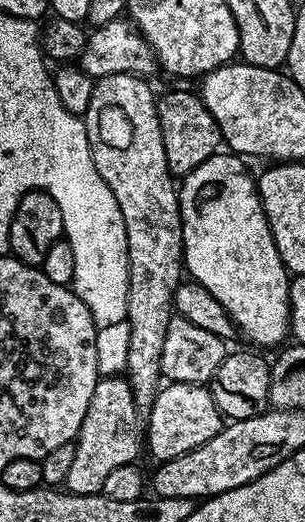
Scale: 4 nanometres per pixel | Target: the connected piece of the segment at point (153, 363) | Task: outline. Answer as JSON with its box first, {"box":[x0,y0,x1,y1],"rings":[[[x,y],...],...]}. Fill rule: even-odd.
{"box":[84,76,184,414],"rings":[[[103,76],[95,83],[92,102],[84,114],[92,162],[108,190],[112,190],[126,227],[130,261],[125,319],[132,330],[132,343],[128,346],[128,366],[124,375],[142,414],[152,410],[164,380],[160,354],[174,312],[174,295],[184,280],[178,188],[164,154],[156,92],[146,84],[149,83],[141,76]]]}

